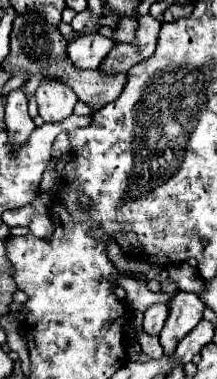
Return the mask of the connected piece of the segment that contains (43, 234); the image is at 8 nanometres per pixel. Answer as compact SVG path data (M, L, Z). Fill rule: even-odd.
M38 215L30 223L30 233L40 237L40 239L48 239L52 231L54 231L54 223L52 223L52 219L48 215Z

